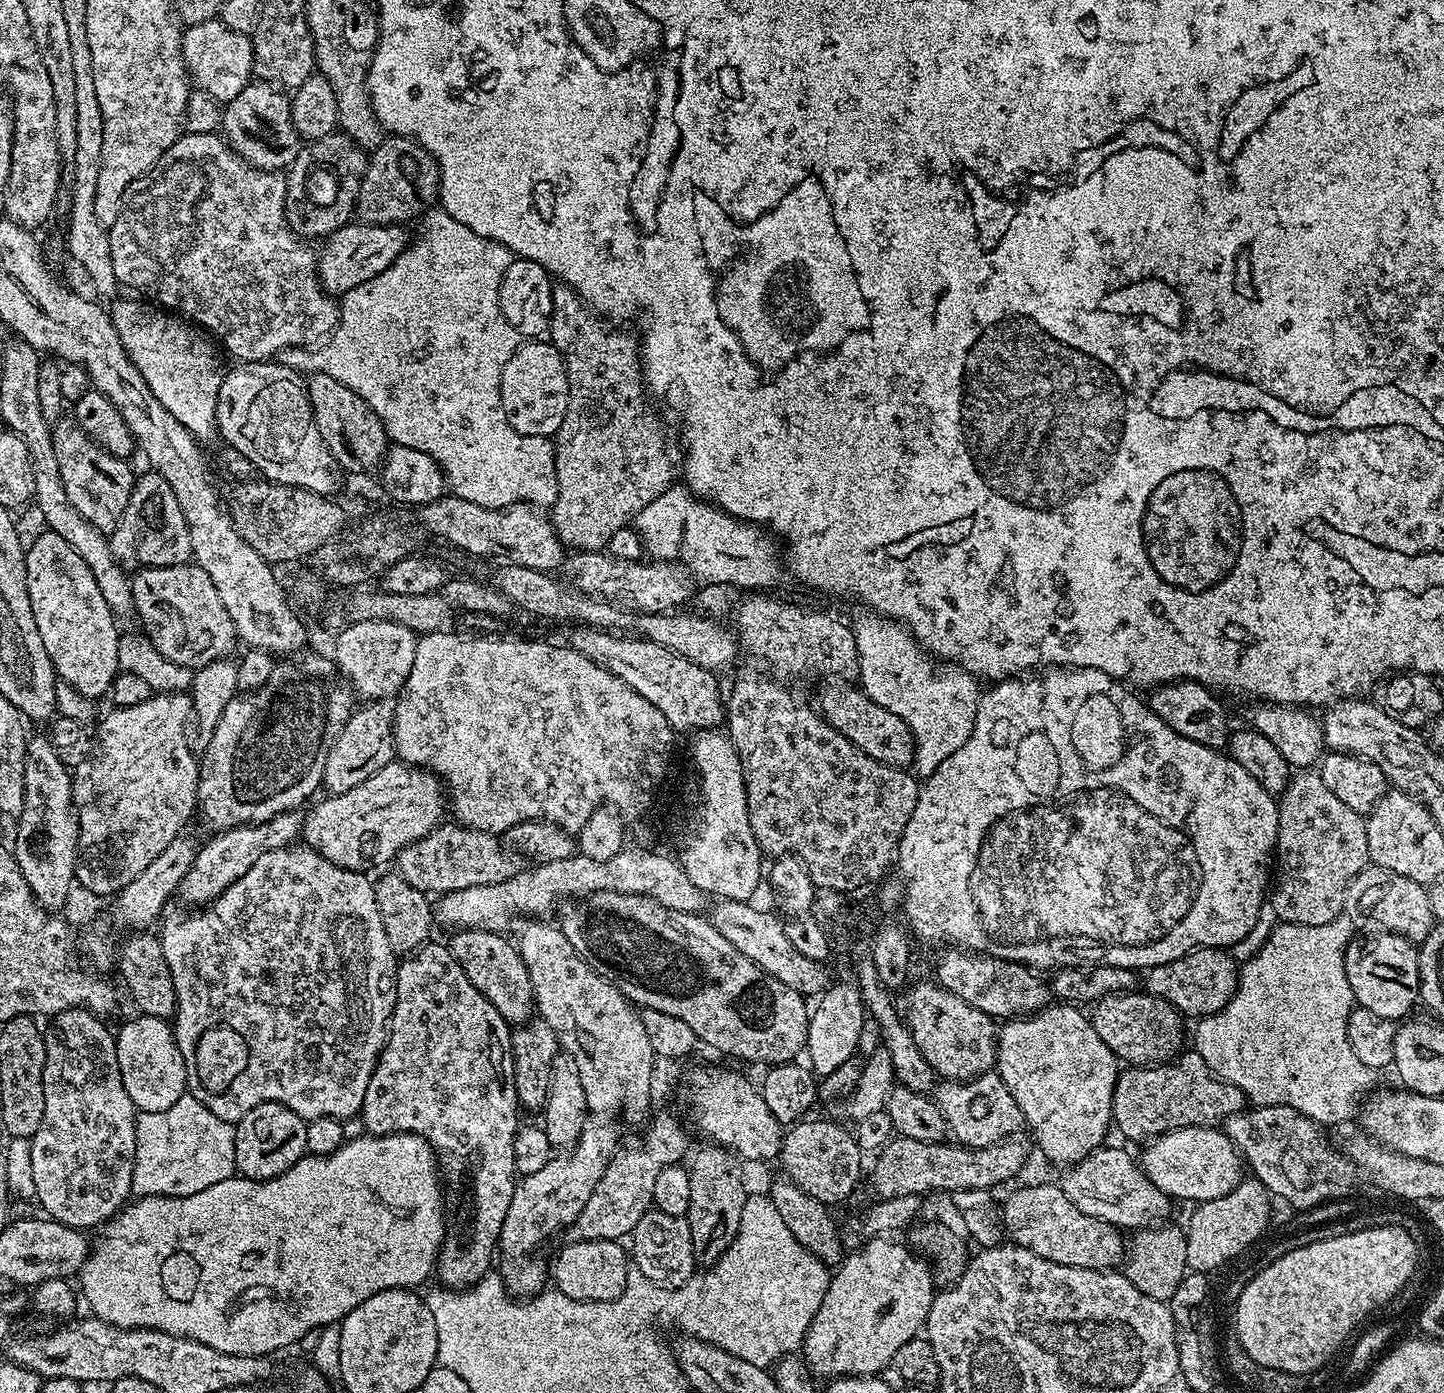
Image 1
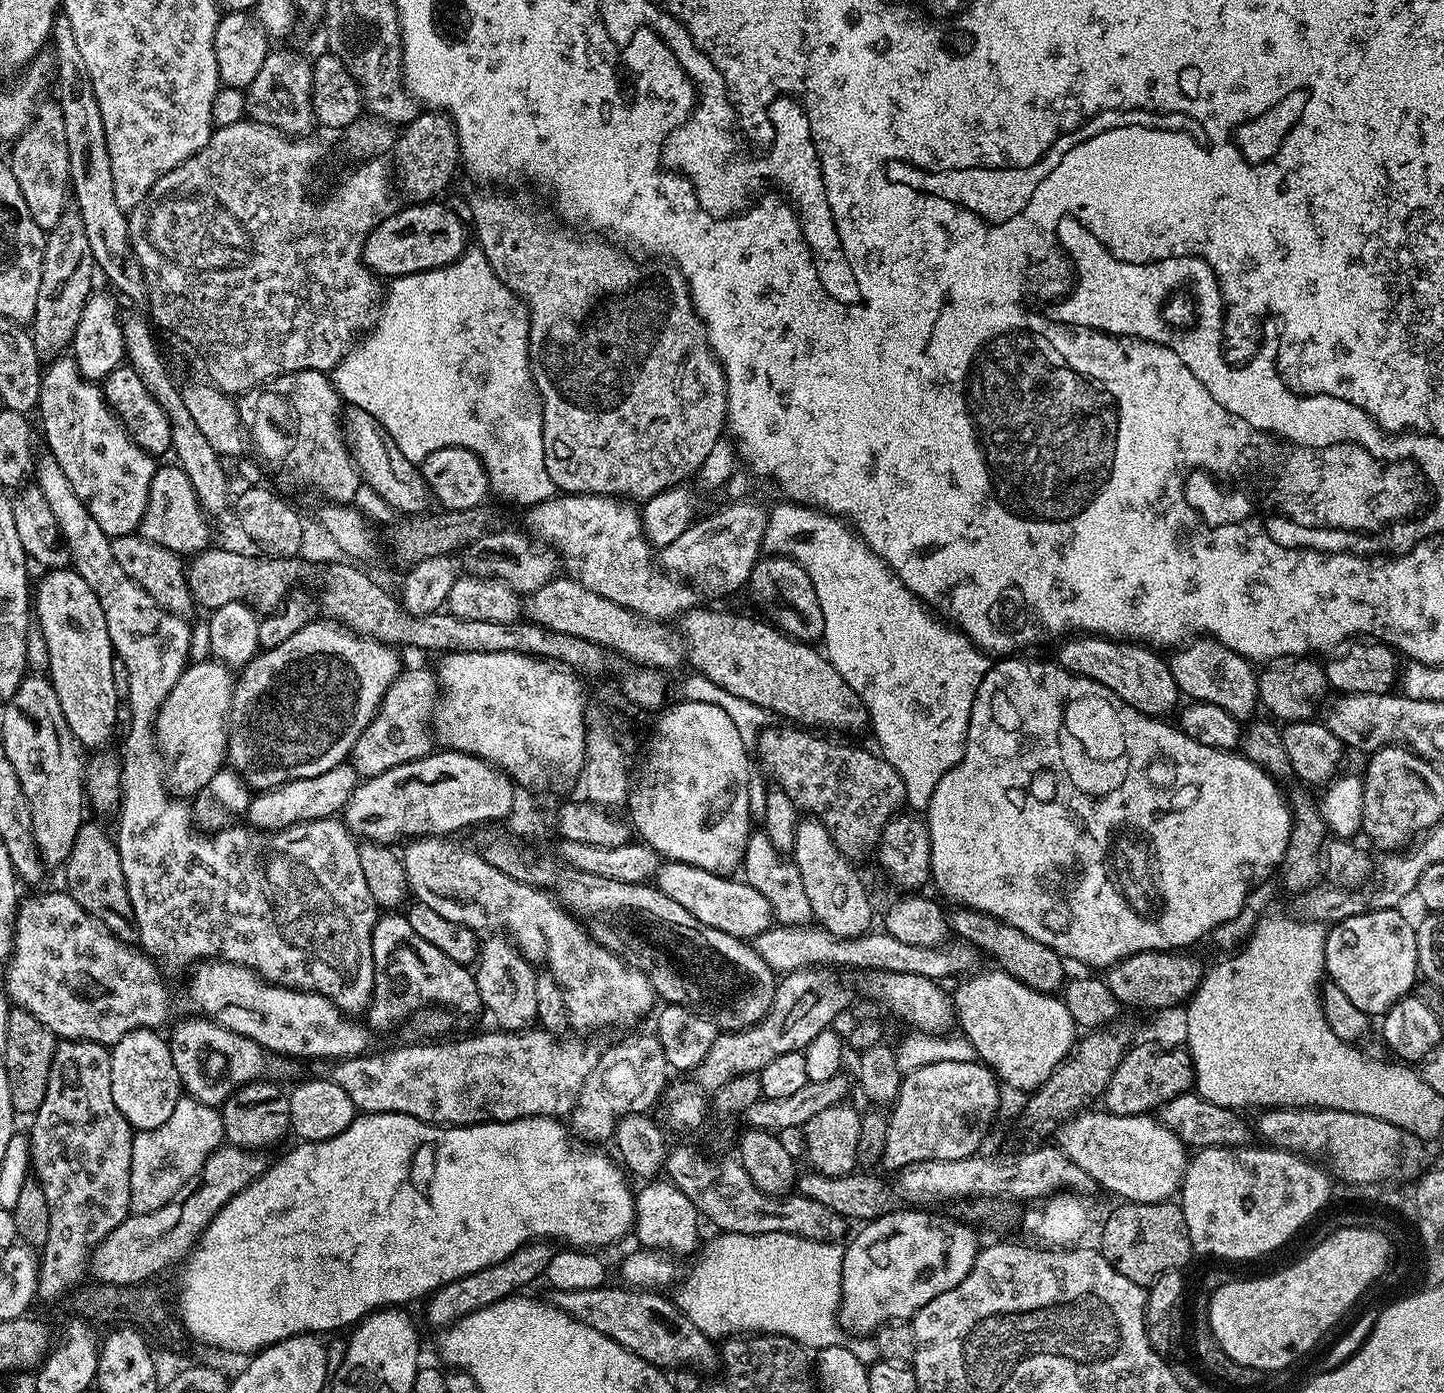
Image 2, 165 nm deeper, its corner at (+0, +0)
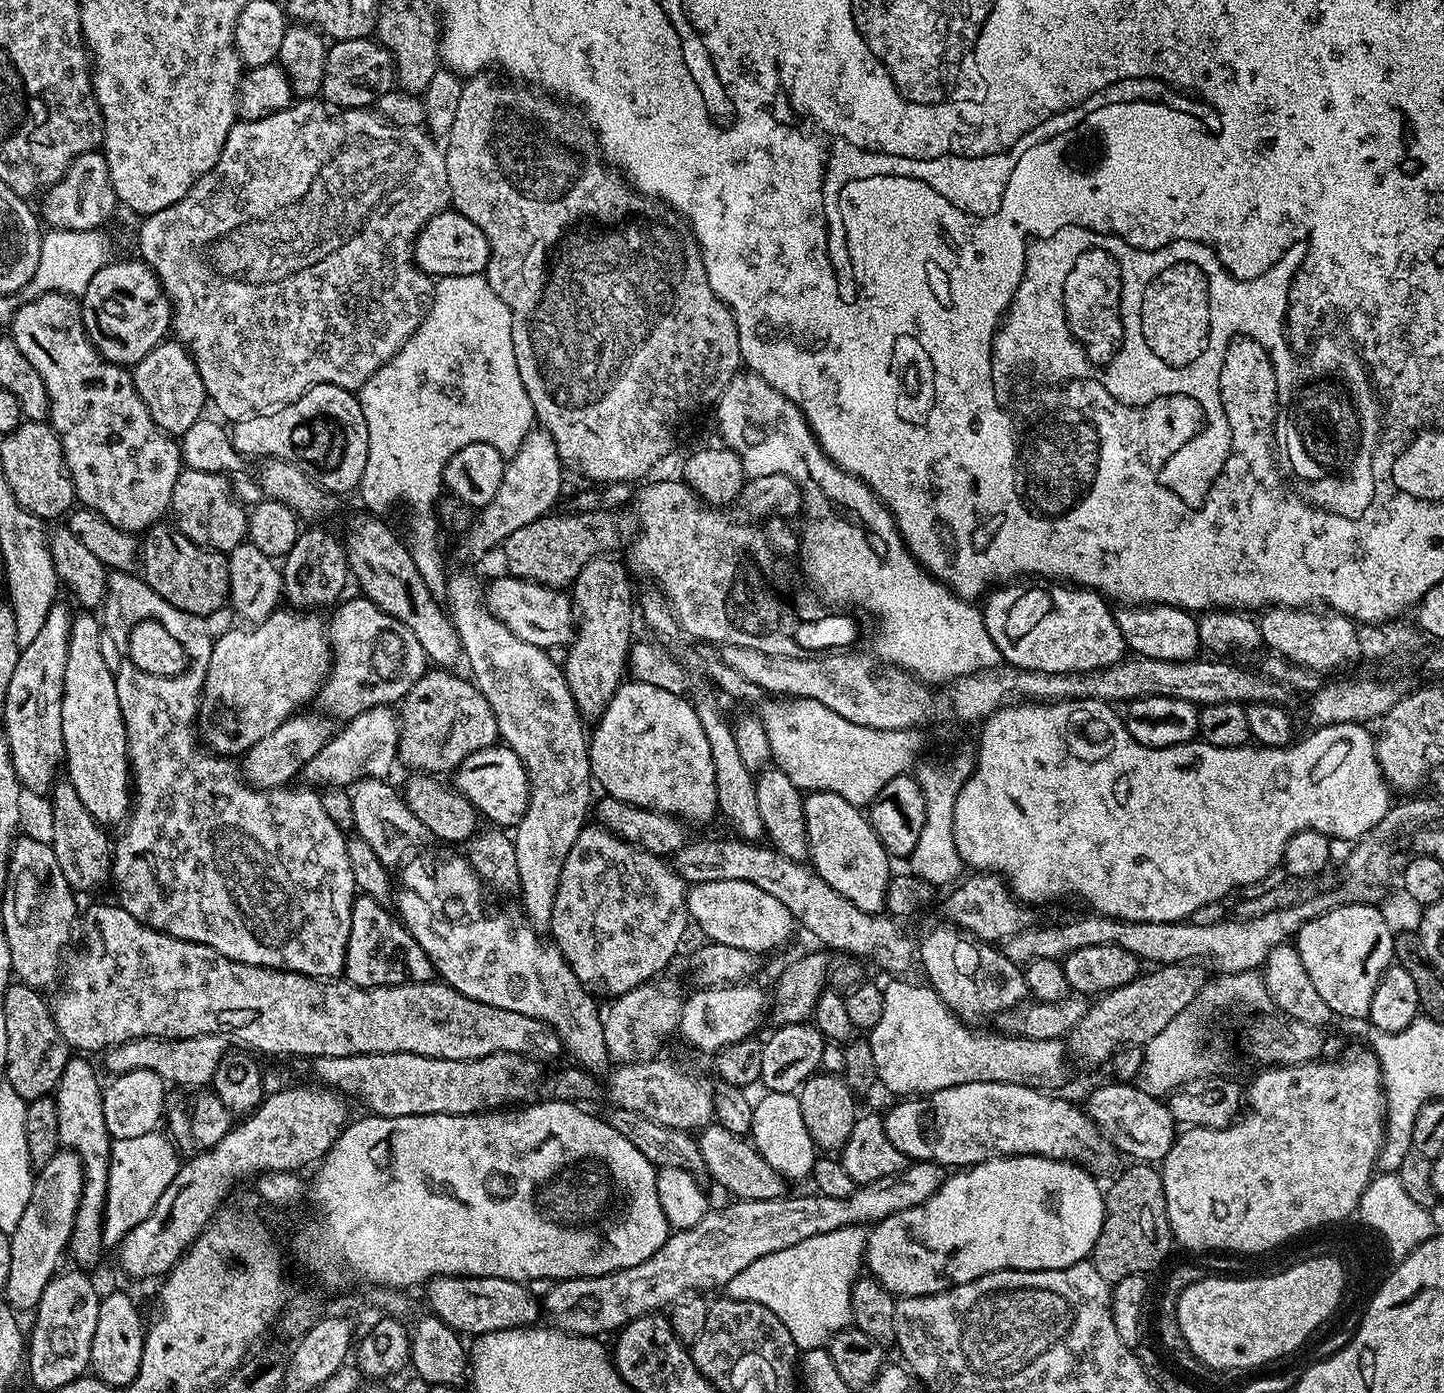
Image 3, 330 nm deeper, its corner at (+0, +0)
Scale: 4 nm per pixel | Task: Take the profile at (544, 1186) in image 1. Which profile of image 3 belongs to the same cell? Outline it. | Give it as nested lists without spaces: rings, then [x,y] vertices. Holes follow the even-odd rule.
[[[656,983],[639,984],[634,990],[615,997],[603,1013],[606,1050],[613,1061],[634,1064],[655,1060],[661,1055],[660,1047],[664,1039],[679,1029],[680,1015],[684,1009],[682,995],[672,984]]]

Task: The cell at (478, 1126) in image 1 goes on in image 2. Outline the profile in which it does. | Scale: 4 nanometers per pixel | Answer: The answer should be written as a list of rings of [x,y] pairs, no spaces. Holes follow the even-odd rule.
[[[384,914],[377,919],[372,931],[372,953],[374,990],[372,1003],[368,1005],[366,1013],[369,1029],[377,1033],[388,1032],[391,1028],[398,1027],[403,1020],[405,1023],[421,1008],[433,1006],[451,1010],[453,1013],[461,1012],[464,1016],[472,1016],[476,1011],[481,1011],[475,975],[465,965],[442,954],[438,946],[426,942],[426,938],[418,938],[407,915]]]

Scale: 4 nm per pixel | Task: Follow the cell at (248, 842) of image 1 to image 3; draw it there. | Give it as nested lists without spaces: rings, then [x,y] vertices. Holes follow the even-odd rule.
[[[391,707],[371,708],[347,721],[344,728],[335,733],[332,739],[322,746],[322,750],[306,762],[303,783],[308,786],[327,786],[328,788],[347,789],[368,776],[387,777],[388,771],[398,764],[400,746],[400,722]]]

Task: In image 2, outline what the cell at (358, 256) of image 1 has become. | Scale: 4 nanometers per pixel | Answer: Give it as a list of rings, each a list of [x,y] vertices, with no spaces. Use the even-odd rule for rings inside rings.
[[[412,202],[409,208],[401,207],[392,216],[385,216],[366,238],[362,253],[364,265],[377,277],[395,278],[453,264],[466,247],[464,224],[458,213],[438,203]]]

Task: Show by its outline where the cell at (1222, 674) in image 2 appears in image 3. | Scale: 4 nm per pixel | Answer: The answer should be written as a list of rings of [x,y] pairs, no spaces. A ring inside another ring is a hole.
[[[1150,604],[1147,606],[1120,606],[1115,609],[1118,630],[1122,630],[1125,649],[1136,656],[1158,658],[1162,662],[1182,662],[1195,660],[1201,655],[1200,631],[1196,625],[1197,617],[1187,608],[1175,608],[1169,604]]]

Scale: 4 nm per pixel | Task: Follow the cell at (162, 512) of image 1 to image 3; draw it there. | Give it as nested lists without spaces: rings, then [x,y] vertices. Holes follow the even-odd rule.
[[[187,467],[181,470],[178,482],[174,482],[170,516],[173,516],[171,519],[175,528],[186,534],[190,542],[211,548],[214,552],[229,554],[248,536],[249,513],[233,495],[229,477],[225,473],[207,473]]]

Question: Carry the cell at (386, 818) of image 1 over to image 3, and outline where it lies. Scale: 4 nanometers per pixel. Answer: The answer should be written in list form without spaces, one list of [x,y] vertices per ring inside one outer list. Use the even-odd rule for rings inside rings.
[[[493,746],[470,754],[470,758],[456,767],[454,787],[476,807],[485,821],[493,820],[493,825],[515,826],[526,814],[528,775],[518,754],[514,754],[514,750],[506,746]]]

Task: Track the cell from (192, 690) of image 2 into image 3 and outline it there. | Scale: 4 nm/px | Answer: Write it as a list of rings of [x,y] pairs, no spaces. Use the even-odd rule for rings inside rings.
[[[277,610],[272,612],[262,624],[255,626],[234,626],[226,634],[215,637],[212,645],[212,653],[210,654],[210,666],[206,670],[206,678],[204,679],[204,690],[200,693],[200,706],[198,717],[198,735],[199,739],[213,753],[219,754],[223,757],[236,758],[241,754],[246,753],[248,748],[254,746],[256,742],[262,740],[268,734],[274,733],[278,726],[282,726],[288,719],[297,715],[305,706],[304,703],[311,701],[319,692],[321,686],[324,684],[324,679],[327,678],[328,672],[332,669],[332,645],[328,642],[328,629],[325,621],[319,620],[317,613],[312,610]]]

